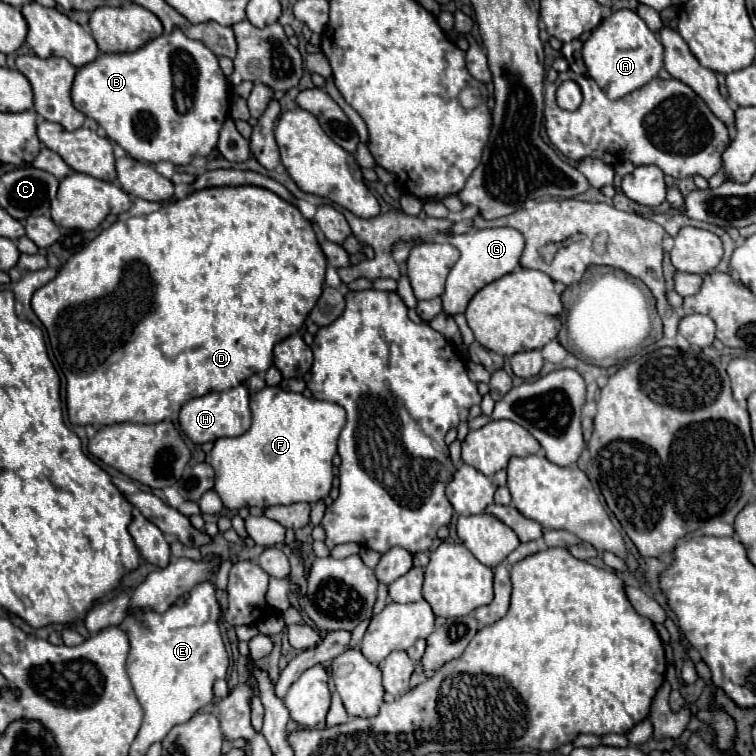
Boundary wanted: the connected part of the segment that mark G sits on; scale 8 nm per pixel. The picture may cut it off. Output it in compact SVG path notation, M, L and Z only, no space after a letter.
M498 227L498 229L480 229L464 235L448 237L448 241L460 251L460 259L450 269L450 275L446 279L446 291L442 295L442 309L444 315L454 317L458 313L464 313L470 299L488 283L512 273L518 267L524 239L522 235L512 227Z

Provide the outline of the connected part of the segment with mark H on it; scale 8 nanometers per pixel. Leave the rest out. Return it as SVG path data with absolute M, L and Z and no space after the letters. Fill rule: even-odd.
M238 385L224 393L208 393L208 395L196 397L180 409L180 427L194 443L216 441L220 437L238 437L238 435L246 433L252 425L248 399L250 399L250 395L244 385Z

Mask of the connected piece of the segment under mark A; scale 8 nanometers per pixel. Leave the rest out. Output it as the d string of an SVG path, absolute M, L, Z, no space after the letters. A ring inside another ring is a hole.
M620 9L602 19L602 23L592 31L590 39L582 47L582 59L586 63L588 75L600 85L608 99L620 99L658 75L662 69L664 47L654 31L638 17L636 11Z

